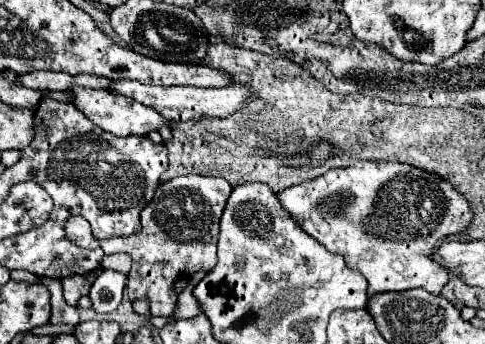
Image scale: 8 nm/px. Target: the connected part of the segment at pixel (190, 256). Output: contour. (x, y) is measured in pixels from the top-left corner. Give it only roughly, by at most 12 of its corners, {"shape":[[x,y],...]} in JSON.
{"shape":[[177,176],[137,234],[101,242],[133,258],[131,300],[173,314],[171,282],[215,266],[231,186]]}

